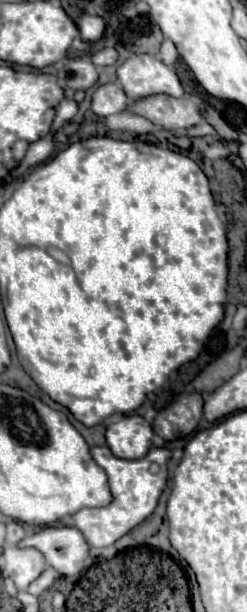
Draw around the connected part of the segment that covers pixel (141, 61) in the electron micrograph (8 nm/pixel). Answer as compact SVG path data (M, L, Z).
M134 54L116 70L122 88L130 100L138 100L152 94L168 94L174 98L184 96L184 88L164 62L150 54Z

